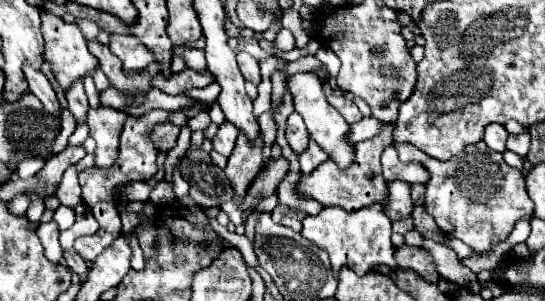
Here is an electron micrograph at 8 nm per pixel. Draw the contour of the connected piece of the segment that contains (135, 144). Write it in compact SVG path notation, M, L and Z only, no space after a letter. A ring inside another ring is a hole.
M157 109L157 111L145 113L143 117L129 117L125 121L127 127L123 127L123 133L121 133L121 145L119 145L117 161L107 169L93 167L93 169L85 169L85 171L79 173L79 183L81 183L81 189L83 189L83 203L91 209L93 217L99 223L99 231L95 235L75 239L75 251L87 263L91 263L99 253L103 253L121 235L121 219L119 219L119 211L117 211L117 205L115 205L113 189L127 185L129 181L135 181L135 179L149 181L157 175L157 171L159 171L159 167L157 167L157 145L153 143L151 133L153 133L153 127L157 123L169 121L169 115L171 115L169 111Z

